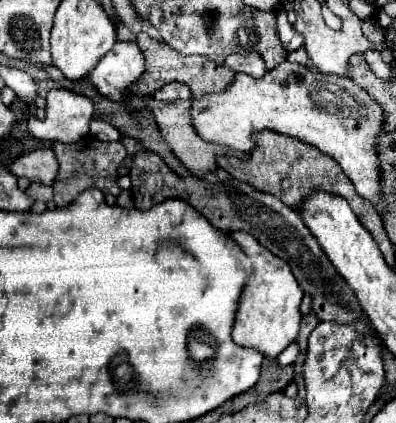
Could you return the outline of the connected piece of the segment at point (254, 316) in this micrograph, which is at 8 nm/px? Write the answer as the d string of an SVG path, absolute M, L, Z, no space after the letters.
M236 230L230 232L230 238L252 260L252 276L248 278L242 298L238 302L232 340L244 348L256 348L266 358L276 358L298 336L302 320L300 302L304 294L296 278L292 276L292 270L286 266L286 262L276 258L270 250L264 250L264 246L260 246L260 242L252 238L252 234Z

